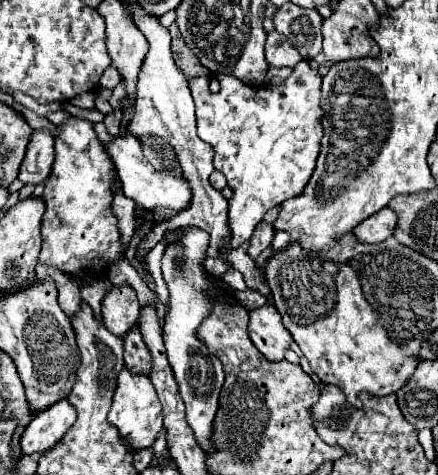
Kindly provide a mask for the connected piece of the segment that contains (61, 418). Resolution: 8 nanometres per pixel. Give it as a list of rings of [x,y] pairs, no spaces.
[[[66,399],[54,403],[50,409],[38,413],[26,427],[20,439],[22,451],[26,455],[32,455],[38,451],[46,451],[48,447],[54,447],[58,439],[62,439],[62,435],[72,427],[74,421],[76,409]]]

